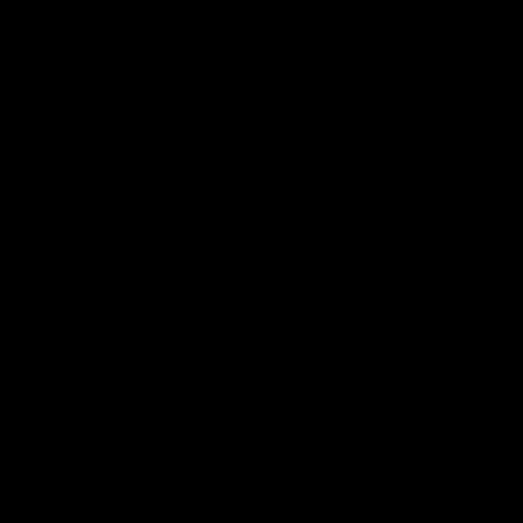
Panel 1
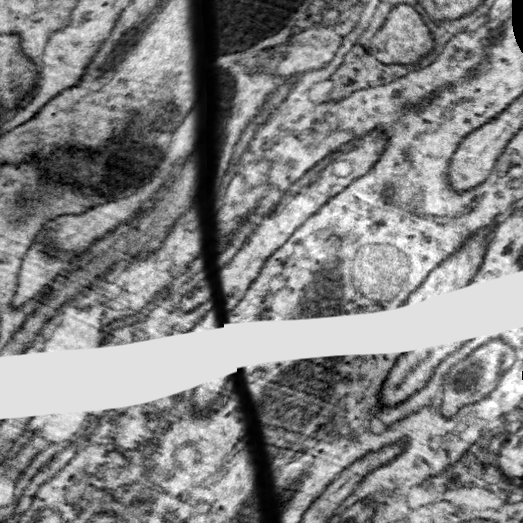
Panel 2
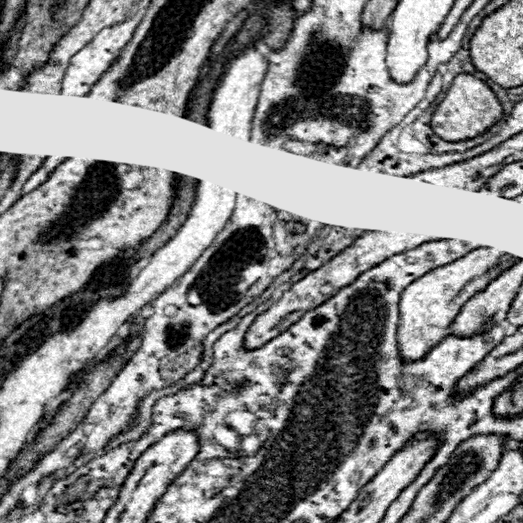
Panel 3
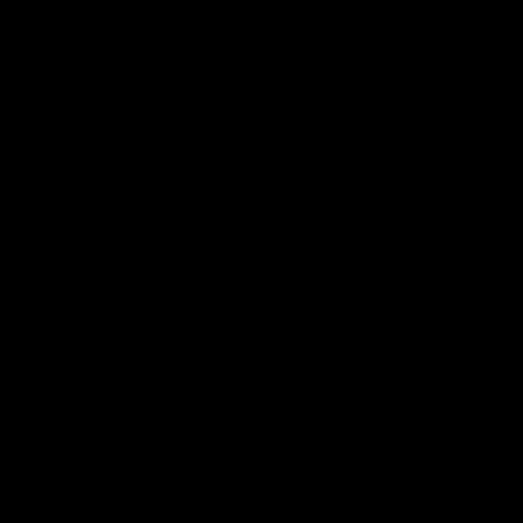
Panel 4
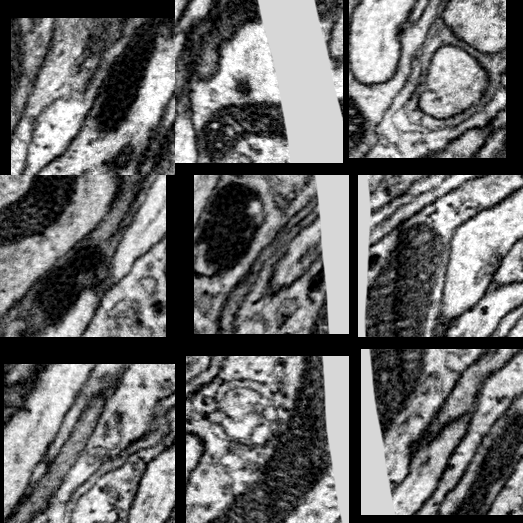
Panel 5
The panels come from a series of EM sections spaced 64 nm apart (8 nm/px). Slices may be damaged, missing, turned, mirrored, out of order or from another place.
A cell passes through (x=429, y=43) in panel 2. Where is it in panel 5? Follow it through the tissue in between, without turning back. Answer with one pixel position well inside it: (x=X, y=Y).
(x=455, y=81)

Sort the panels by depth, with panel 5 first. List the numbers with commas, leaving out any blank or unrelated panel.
5, 3, 2

